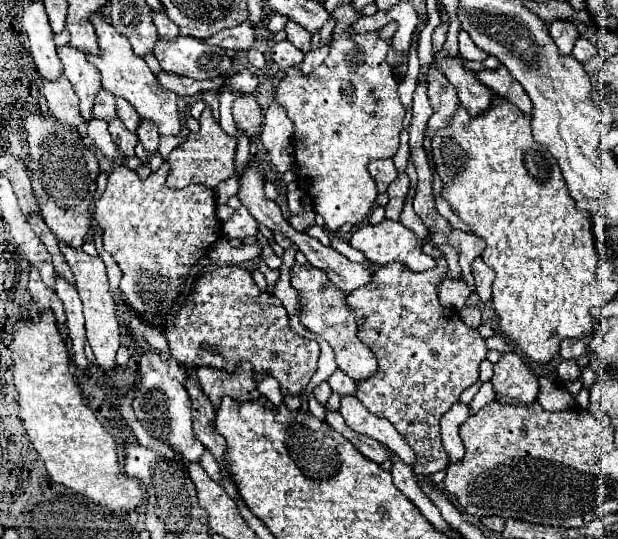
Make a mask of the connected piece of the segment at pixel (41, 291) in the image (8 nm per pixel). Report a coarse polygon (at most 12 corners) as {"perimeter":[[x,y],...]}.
{"perimeter":[[31,269],[29,289],[39,313],[51,309],[65,325],[63,303]]}

